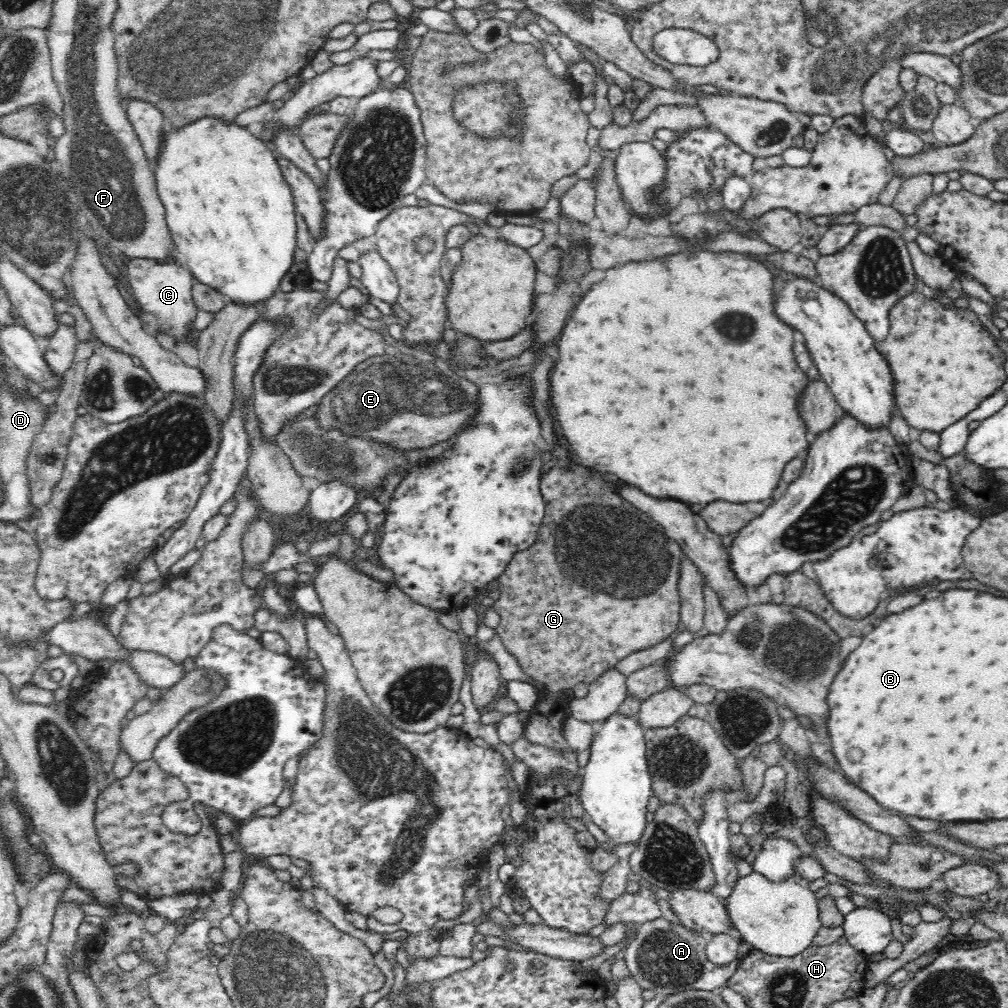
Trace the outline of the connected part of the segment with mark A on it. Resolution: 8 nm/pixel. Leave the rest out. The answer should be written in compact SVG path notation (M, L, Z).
M660 917L638 926L636 939L625 948L624 959L638 985L643 989L653 990L656 996L668 996L687 990L712 991L725 986L733 973L733 965L720 966L710 962L705 951L706 945L703 935L697 935L680 924Z

